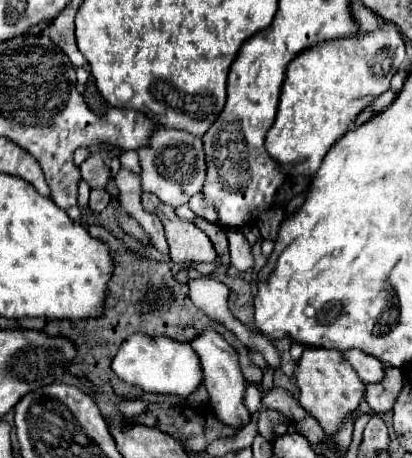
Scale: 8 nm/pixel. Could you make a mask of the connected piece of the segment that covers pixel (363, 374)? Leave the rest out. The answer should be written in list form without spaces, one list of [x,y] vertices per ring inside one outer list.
[[[348,351],[344,355],[346,361],[358,371],[358,377],[364,383],[380,383],[384,379],[384,365],[372,355],[366,355],[362,351]]]

